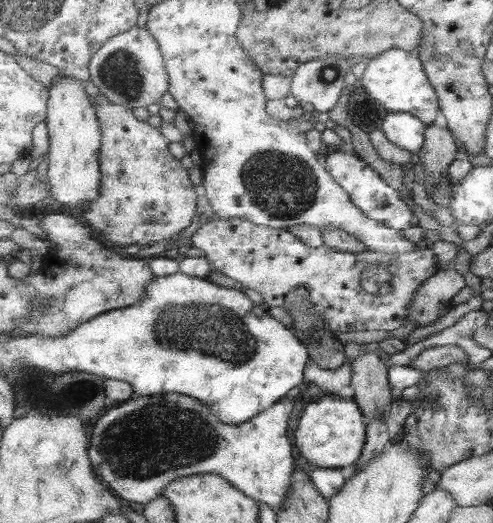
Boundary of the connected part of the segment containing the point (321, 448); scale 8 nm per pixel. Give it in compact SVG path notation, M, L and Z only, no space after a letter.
M325 395L313 400L303 412L296 434L296 446L312 465L322 468L351 469L363 459L368 444L368 418L358 401L339 395Z

